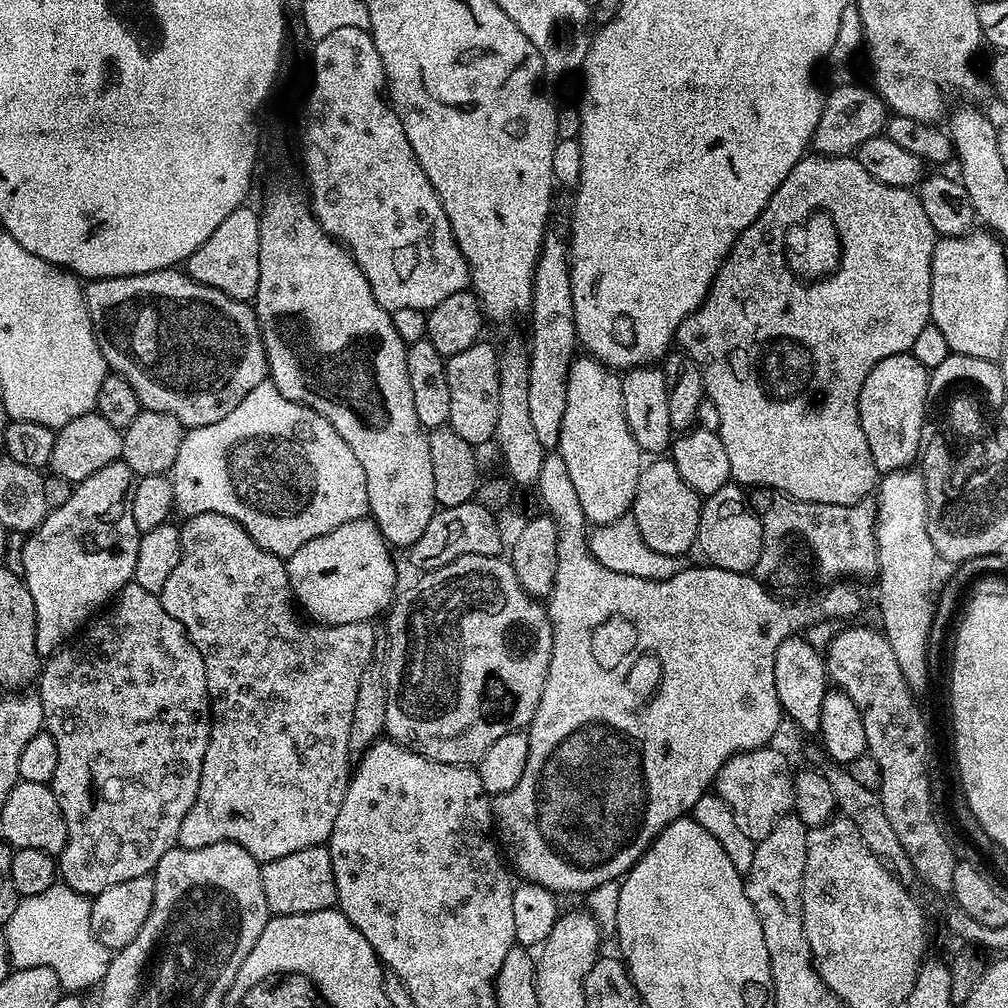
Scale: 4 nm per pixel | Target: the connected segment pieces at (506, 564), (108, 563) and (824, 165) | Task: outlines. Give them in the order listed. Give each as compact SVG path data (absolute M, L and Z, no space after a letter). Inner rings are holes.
M466 554L462 558L454 558L446 566L425 572L419 577L417 584L401 591L387 613L388 657L384 661L386 670L386 726L387 739L401 744L412 752L422 754L434 762L443 764L459 764L475 766L480 763L482 754L502 738L507 732L519 732L527 729L534 714L538 710L538 702L542 698L542 686L546 686L546 678L550 670L550 654L552 653L552 623L548 617L547 607L537 597L531 596L518 582L518 574L514 574L511 559L499 556L483 556L482 554Z
M117 462L110 466L102 466L102 470L95 472L90 478L86 478L82 483L75 485L72 490L72 497L63 506L51 509L48 517L42 522L42 526L27 537L24 549L20 552L20 564L24 567L22 579L26 587L30 590L30 598L34 598L34 614L36 615L36 645L41 657L47 658L57 651L61 646L69 643L107 605L119 596L120 591L126 585L133 583L134 566L138 562L138 542L142 533L138 526L134 526L134 514L132 513L132 498L130 489L134 484L134 473L128 469L128 465Z
M808 154L796 163L790 174L786 174L786 182L778 186L760 217L736 239L736 245L732 247L714 282L708 287L708 297L700 303L695 312L691 312L680 323L680 329L676 331L679 347L692 356L702 370L707 399L712 400L714 406L718 406L718 415L722 422L719 430L720 441L722 446L726 446L726 458L730 458L730 470L735 483L741 486L769 484L785 497L805 500L811 504L834 506L856 504L859 500L869 499L877 491L878 473L874 466L874 458L870 454L870 446L866 443L866 434L862 434L858 398L862 394L862 382L866 382L870 370L874 370L874 366L878 366L882 358L911 352L918 334L922 334L922 330L926 330L931 321L932 255L937 239L938 234L934 226L930 226L930 218L926 218L926 210L922 210L920 197L912 188L886 186L886 182L878 182L878 178L874 178L874 174L868 173L867 170L862 170L862 166L852 156ZM819 212L833 220L829 221L838 230L840 242L836 242L836 246L840 244L840 253L836 264L830 266L826 274L816 277L812 270L802 270L802 262L808 250L804 248L800 256L794 244L790 242L790 234L794 228L814 224L814 218Z

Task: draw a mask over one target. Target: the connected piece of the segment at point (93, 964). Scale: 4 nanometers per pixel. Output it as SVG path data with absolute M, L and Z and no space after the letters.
M62 882L50 886L50 890L42 890L42 894L23 897L18 902L14 914L10 914L10 918L2 928L2 935L8 943L8 953L12 959L13 969L50 966L50 970L58 974L58 982L65 993L84 994L87 988L95 989L108 969L110 950L102 946L98 938L94 938L94 930L90 926L91 909L92 901L89 897L78 894L72 888L67 888Z

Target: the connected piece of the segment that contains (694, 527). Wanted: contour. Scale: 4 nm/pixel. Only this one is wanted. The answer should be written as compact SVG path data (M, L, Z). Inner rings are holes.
M656 458L653 464L645 463L640 469L638 490L630 517L641 531L642 538L651 550L658 554L683 557L684 552L693 551L698 534L698 518L702 503L698 493L678 474L670 458Z

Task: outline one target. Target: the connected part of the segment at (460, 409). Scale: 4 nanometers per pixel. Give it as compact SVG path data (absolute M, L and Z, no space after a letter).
M485 342L462 350L446 360L446 378L450 382L450 418L448 424L473 446L493 439L498 426L498 370L500 358L497 349Z

